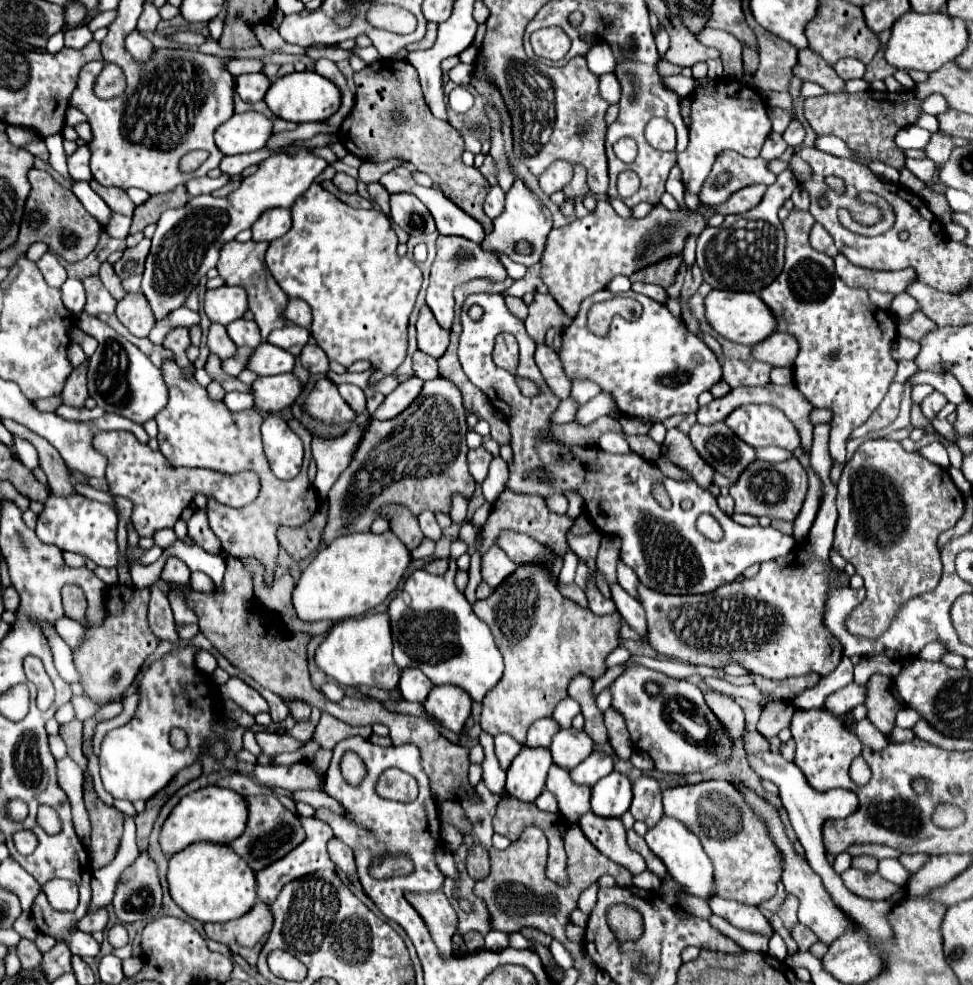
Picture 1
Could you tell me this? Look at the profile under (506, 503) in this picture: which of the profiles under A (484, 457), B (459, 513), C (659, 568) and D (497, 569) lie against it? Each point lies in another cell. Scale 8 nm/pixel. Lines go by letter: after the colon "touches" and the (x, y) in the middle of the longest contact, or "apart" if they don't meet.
A: apart
B: apart
C: touches (525, 493)
D: touches (489, 548)

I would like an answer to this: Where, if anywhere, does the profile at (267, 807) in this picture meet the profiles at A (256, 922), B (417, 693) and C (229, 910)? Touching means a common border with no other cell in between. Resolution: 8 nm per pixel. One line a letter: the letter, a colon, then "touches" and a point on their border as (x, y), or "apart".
A: apart
B: apart
C: touches (242, 858)

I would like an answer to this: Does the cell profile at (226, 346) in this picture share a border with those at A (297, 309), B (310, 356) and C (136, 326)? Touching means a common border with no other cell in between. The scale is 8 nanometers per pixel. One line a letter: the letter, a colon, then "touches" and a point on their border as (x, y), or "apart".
A: apart
B: apart
C: apart

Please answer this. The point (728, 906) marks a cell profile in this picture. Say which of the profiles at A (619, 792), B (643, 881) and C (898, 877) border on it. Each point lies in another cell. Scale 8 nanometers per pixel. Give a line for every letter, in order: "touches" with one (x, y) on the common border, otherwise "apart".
A: apart
B: apart
C: apart

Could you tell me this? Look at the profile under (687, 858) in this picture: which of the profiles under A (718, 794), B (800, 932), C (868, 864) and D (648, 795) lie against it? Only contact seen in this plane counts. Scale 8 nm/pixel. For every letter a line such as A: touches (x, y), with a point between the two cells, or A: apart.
A: touches (701, 845)
B: apart
C: apart
D: touches (658, 821)

